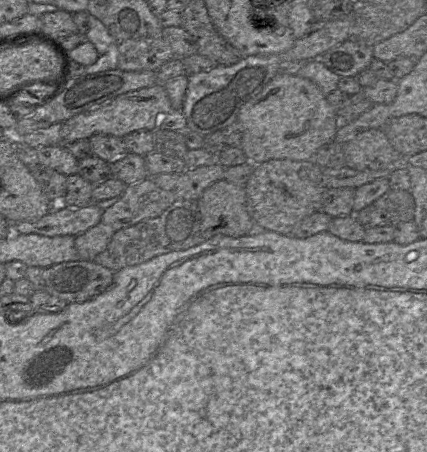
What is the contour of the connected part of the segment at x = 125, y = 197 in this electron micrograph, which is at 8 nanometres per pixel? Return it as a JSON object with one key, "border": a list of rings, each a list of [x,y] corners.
{"border":[[[145,178],[126,187],[116,202],[103,211],[101,223],[111,227],[116,232],[143,220],[158,217],[177,200],[176,193],[173,190],[163,190],[155,184],[153,178]]]}

